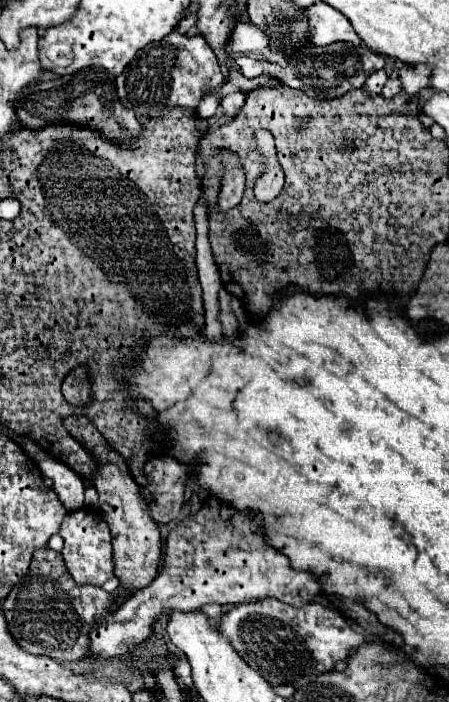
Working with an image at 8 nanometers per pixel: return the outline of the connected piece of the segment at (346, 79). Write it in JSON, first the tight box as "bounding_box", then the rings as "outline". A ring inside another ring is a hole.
{"bounding_box":[269,43,385,99],"outline":[[[333,43],[327,47],[309,45],[309,47],[301,49],[297,55],[289,57],[289,65],[285,69],[281,69],[277,65],[269,65],[269,73],[293,89],[303,89],[311,97],[333,99],[333,97],[345,95],[349,91],[361,89],[367,75],[371,75],[371,71],[383,69],[383,65],[385,65],[383,57],[377,55],[375,51],[367,49],[365,45],[355,47],[351,43]]]}

